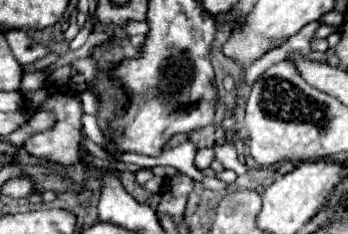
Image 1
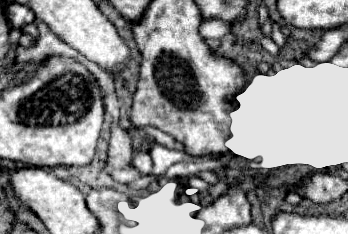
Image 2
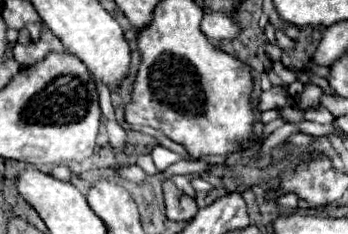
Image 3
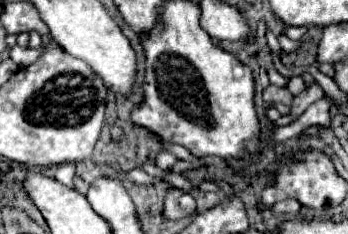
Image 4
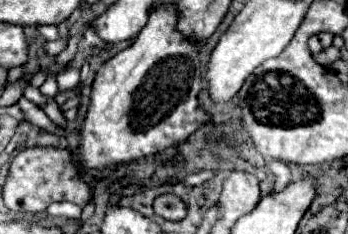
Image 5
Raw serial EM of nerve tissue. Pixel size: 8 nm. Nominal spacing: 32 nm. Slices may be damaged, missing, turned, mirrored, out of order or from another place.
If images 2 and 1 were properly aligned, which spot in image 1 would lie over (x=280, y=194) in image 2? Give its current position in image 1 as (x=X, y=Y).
(x=65, y=194)

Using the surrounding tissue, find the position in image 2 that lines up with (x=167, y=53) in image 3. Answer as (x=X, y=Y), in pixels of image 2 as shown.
(x=168, y=51)

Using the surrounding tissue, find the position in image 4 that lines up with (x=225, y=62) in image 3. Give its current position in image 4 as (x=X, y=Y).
(x=224, y=63)

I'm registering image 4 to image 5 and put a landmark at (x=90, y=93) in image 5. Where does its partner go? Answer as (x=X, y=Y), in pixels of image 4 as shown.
(x=257, y=93)

